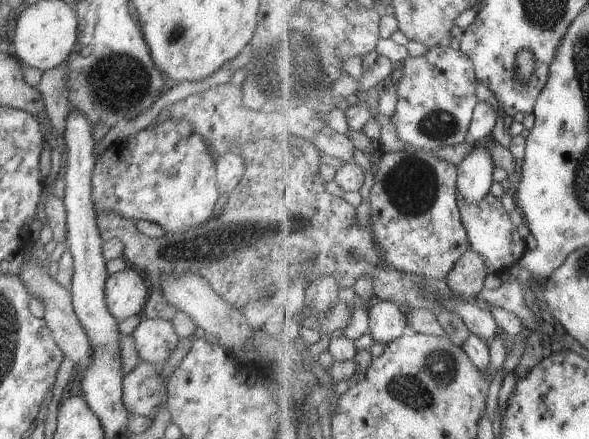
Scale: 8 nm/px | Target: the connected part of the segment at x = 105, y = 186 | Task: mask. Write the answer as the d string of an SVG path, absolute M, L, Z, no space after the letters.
M169 117L162 123L147 125L128 136L115 139L98 154L90 174L90 195L95 211L113 211L127 220L158 224L166 233L180 233L198 227L211 217L213 204L219 196L213 154L188 120Z

